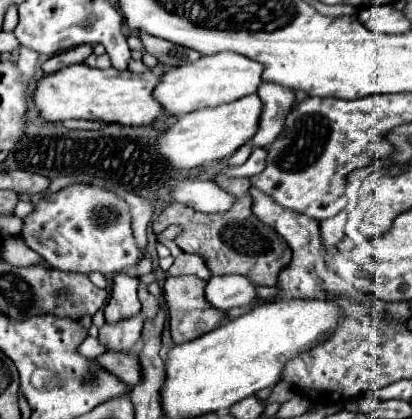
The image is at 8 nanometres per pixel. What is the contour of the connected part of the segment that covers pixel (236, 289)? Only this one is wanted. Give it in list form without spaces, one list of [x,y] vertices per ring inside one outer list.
[[[239,275],[211,277],[205,287],[205,299],[211,307],[229,311],[233,307],[251,303],[255,299],[255,287],[247,281],[247,277]]]

